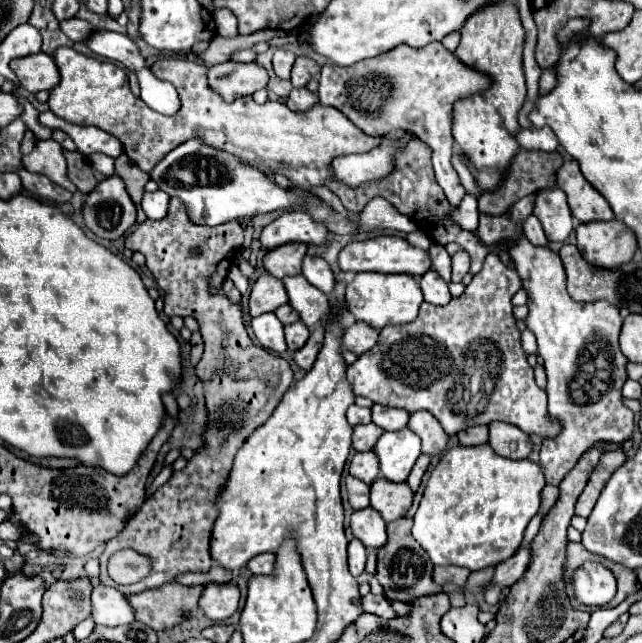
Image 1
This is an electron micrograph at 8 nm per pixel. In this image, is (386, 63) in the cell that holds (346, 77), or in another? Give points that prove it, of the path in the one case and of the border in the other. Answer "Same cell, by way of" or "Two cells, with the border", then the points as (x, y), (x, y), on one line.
Same cell, by way of (366, 70)

